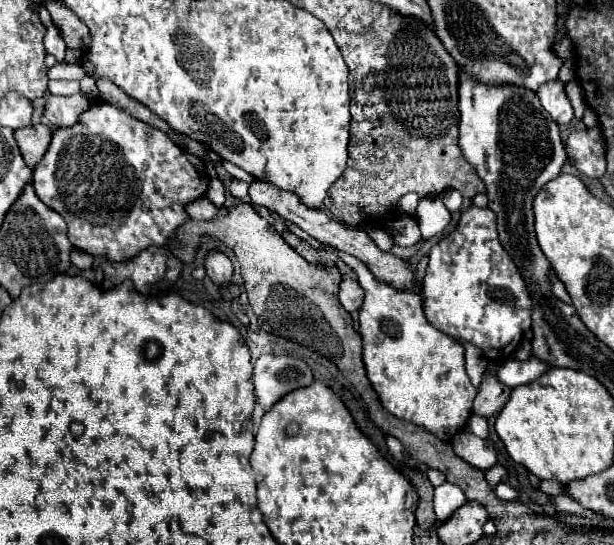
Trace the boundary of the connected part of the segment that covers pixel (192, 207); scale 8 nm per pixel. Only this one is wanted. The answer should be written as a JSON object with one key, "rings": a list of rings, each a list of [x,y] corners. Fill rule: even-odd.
{"rings":[[[201,197],[201,199],[193,201],[193,203],[189,203],[189,205],[187,205],[187,211],[189,211],[189,213],[209,213],[209,211],[219,213],[219,211],[221,211],[221,207],[213,205],[207,197]]]}

